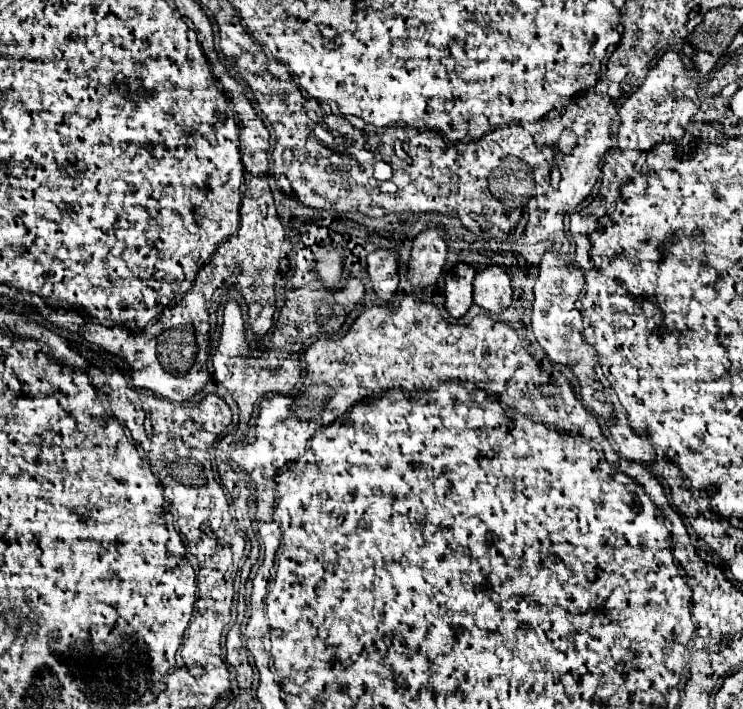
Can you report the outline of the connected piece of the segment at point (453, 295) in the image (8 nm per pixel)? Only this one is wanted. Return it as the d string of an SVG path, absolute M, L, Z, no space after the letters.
M458 264L446 274L446 310L460 318L472 304L472 282L476 276L476 268L470 264Z

